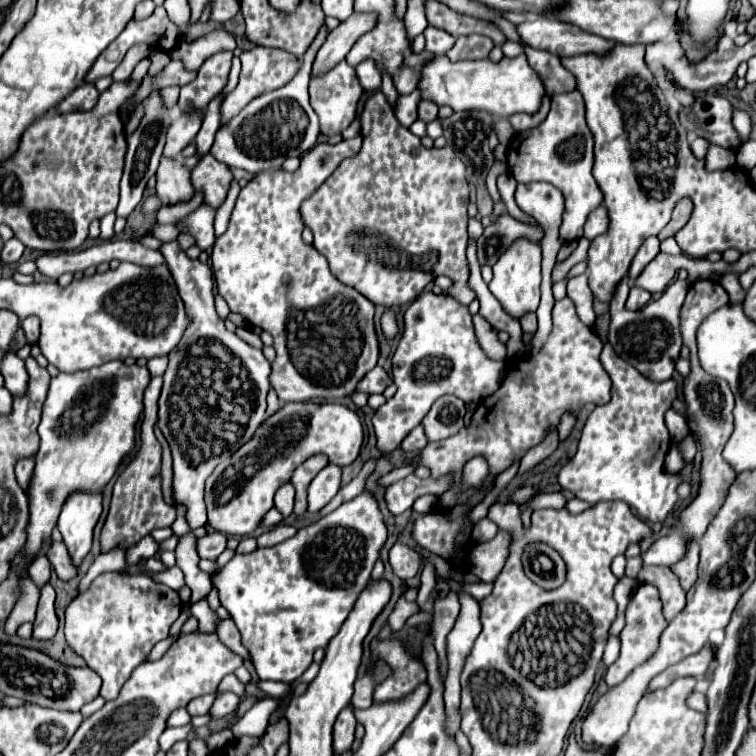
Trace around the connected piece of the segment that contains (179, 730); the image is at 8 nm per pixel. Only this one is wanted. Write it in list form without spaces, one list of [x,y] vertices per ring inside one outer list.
[[[184,725],[184,727],[168,727],[168,729],[162,733],[162,737],[160,737],[160,749],[162,749],[162,751],[168,751],[176,741],[186,739],[190,731],[192,731],[190,725]]]

